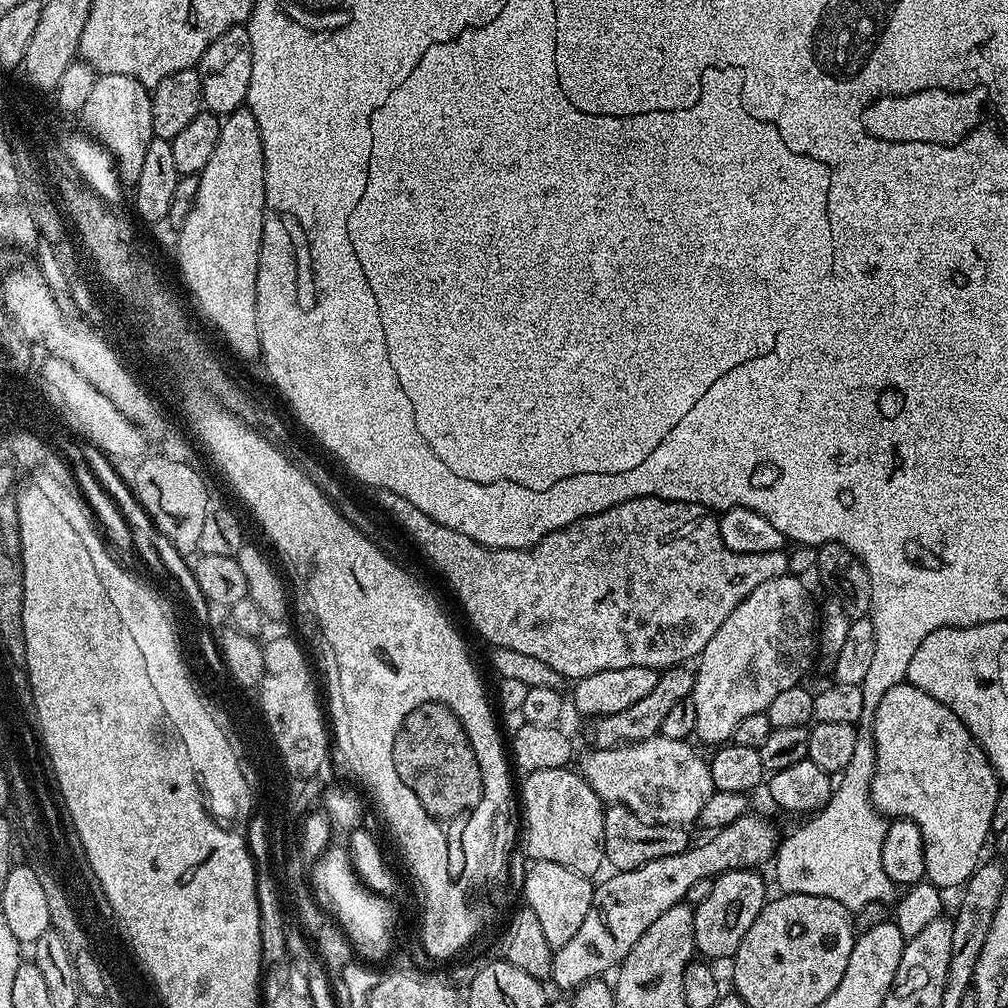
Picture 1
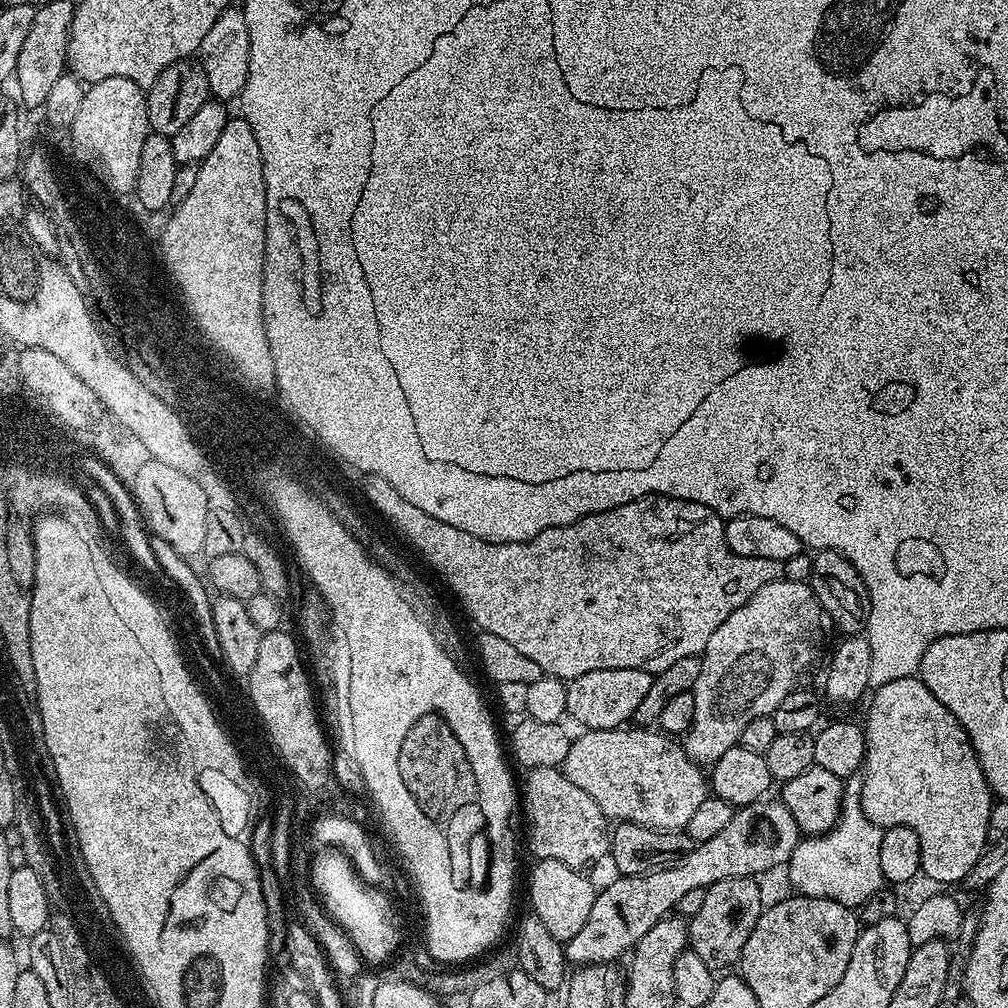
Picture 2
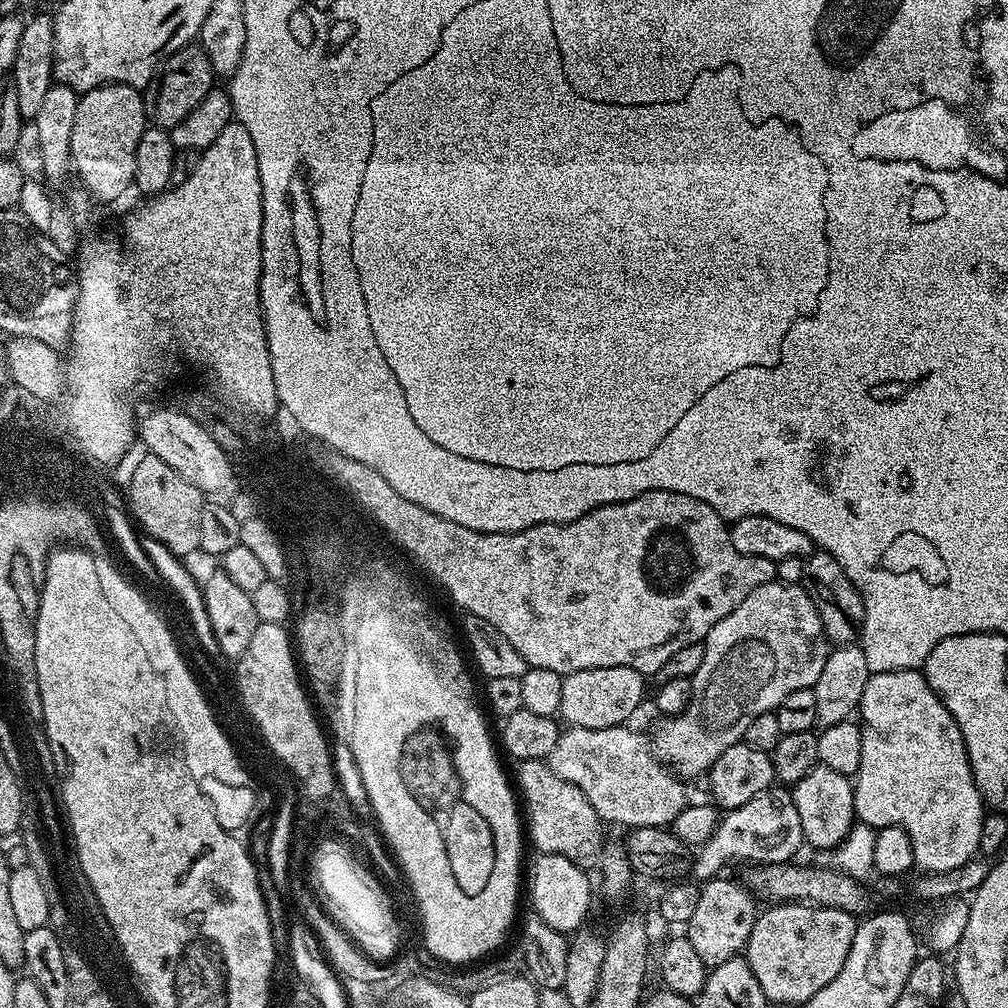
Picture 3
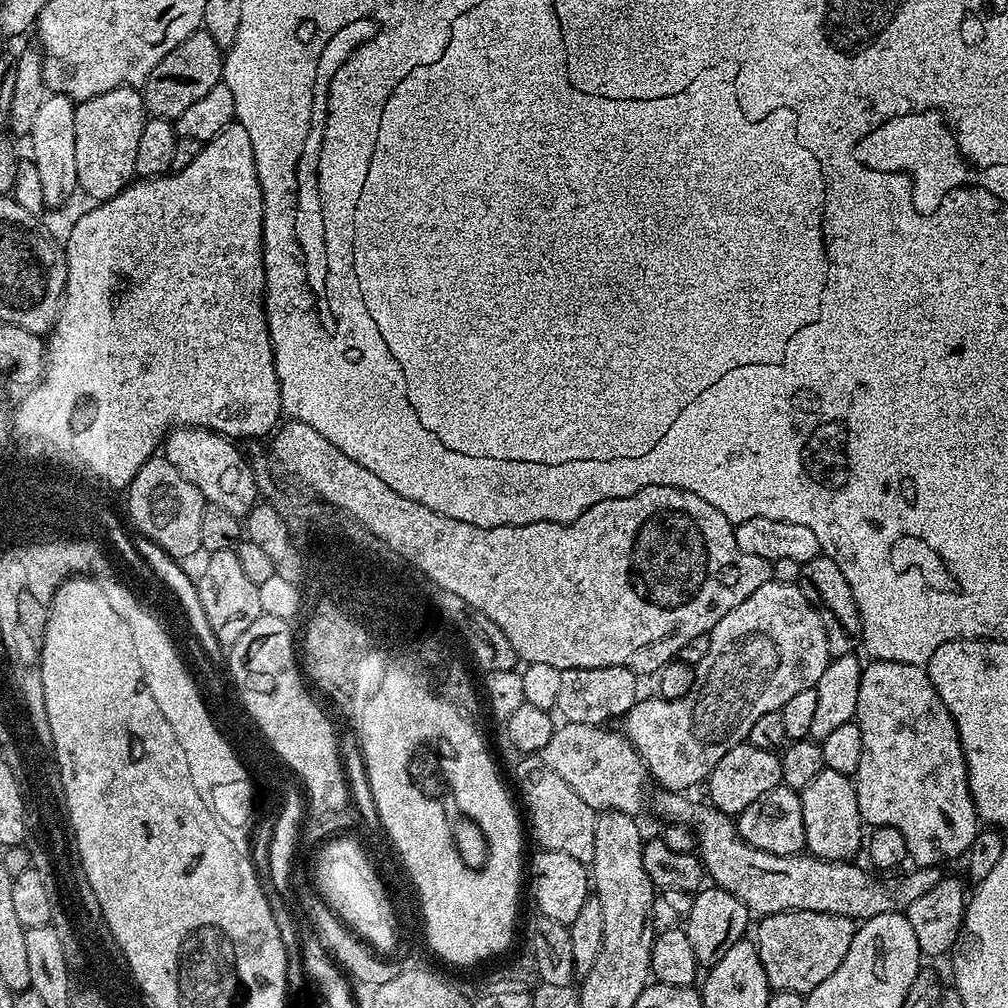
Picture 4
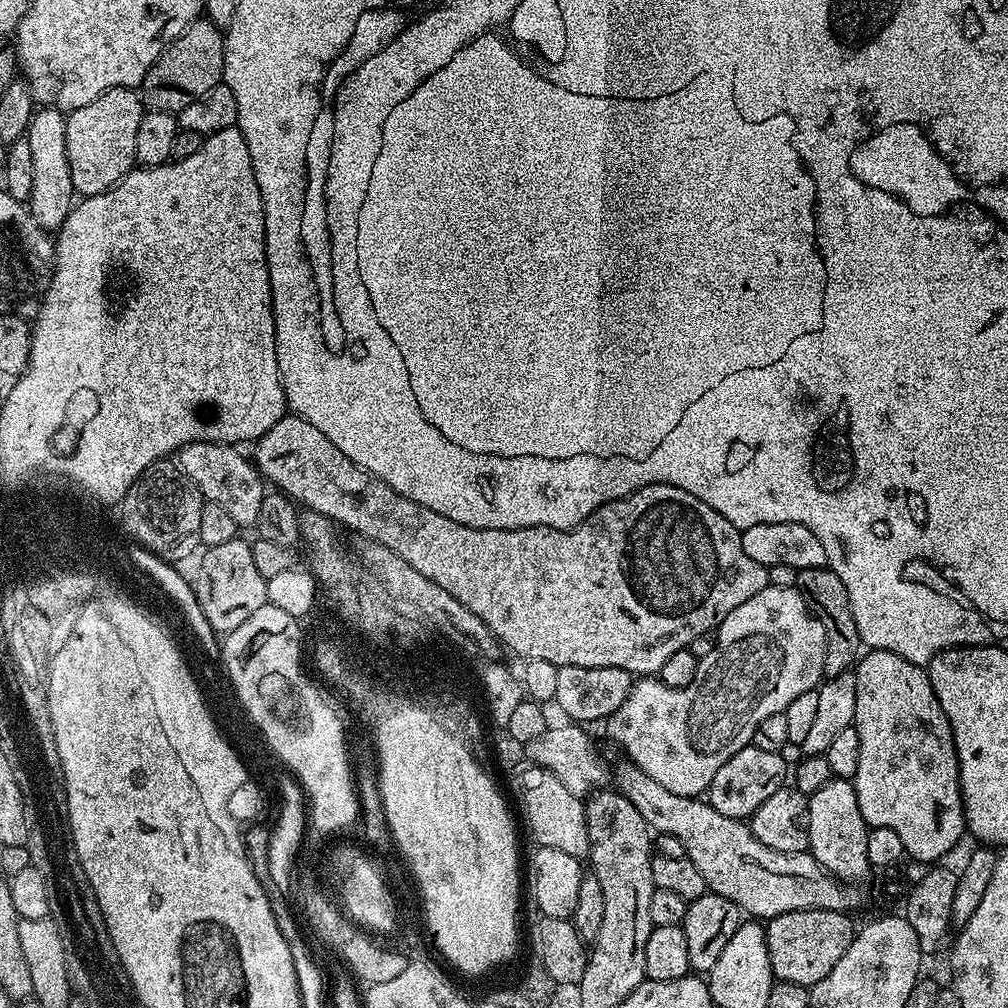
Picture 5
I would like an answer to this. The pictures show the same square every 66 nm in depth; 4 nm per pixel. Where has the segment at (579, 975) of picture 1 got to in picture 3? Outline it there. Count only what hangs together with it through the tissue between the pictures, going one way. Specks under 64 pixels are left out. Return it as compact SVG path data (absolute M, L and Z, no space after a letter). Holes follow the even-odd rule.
M773 786L762 794L750 798L746 806L729 808L723 813L714 834L695 853L692 861L691 875L697 881L703 882L721 875L723 868L728 868L732 863L744 864L749 860L749 865L787 865L800 852L800 847L805 847L806 841L802 834L802 822L798 819L798 809L794 807L794 798L791 791L784 786Z

